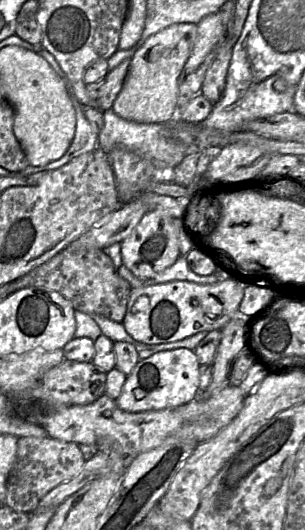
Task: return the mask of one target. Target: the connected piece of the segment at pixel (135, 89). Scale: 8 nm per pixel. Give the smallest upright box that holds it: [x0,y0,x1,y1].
[111,23,196,124]

